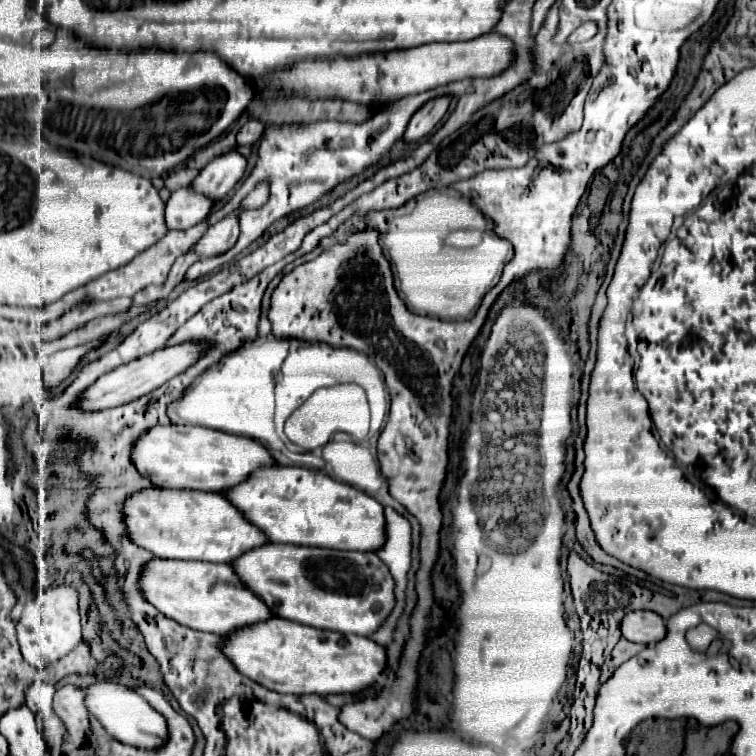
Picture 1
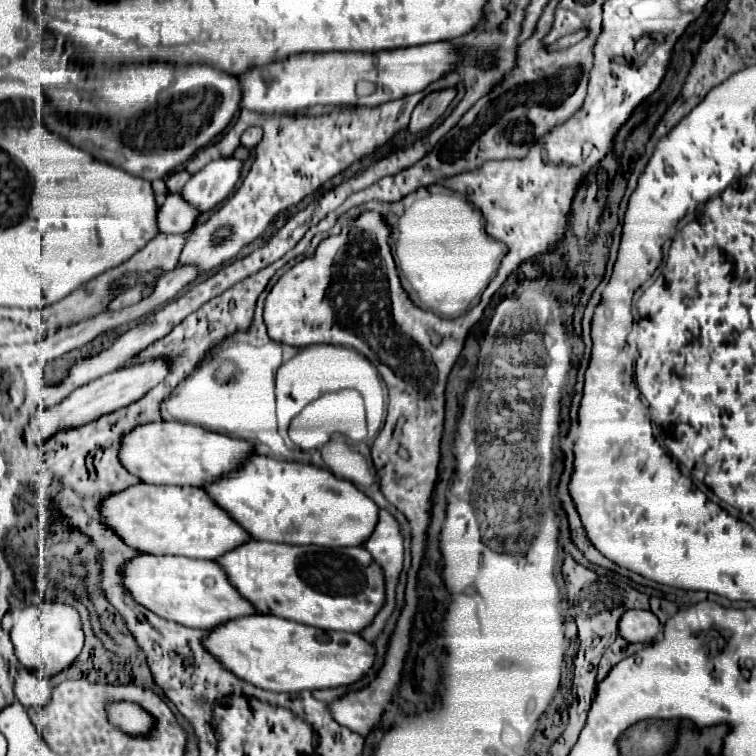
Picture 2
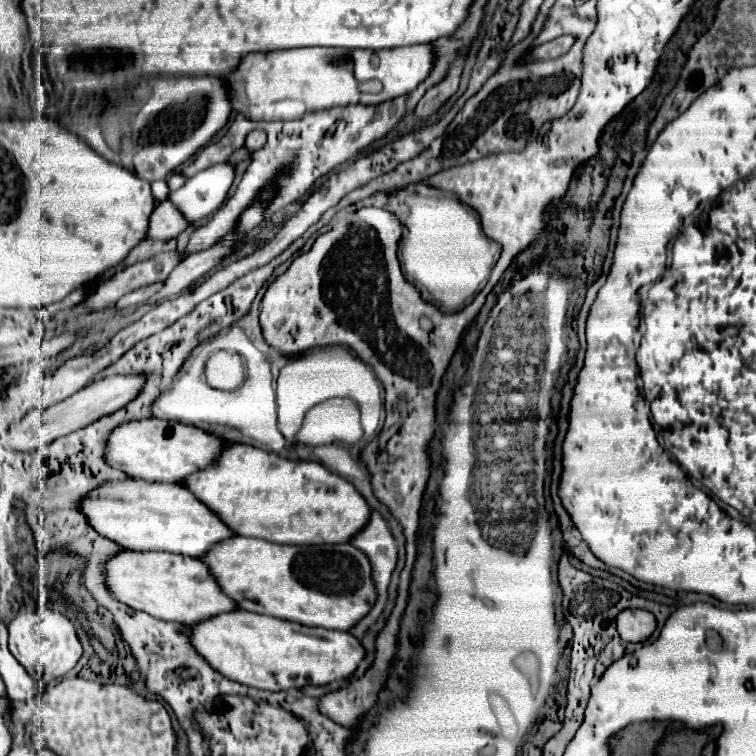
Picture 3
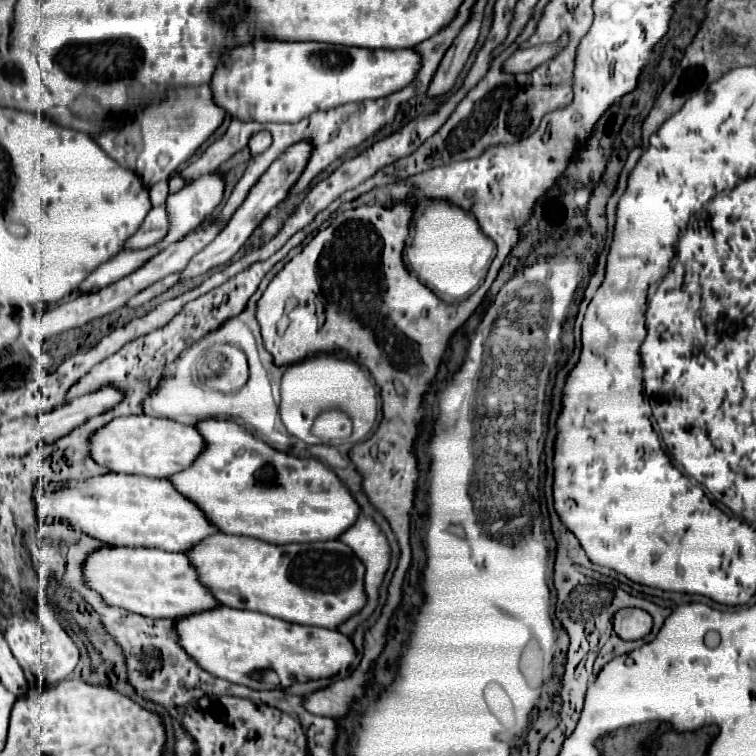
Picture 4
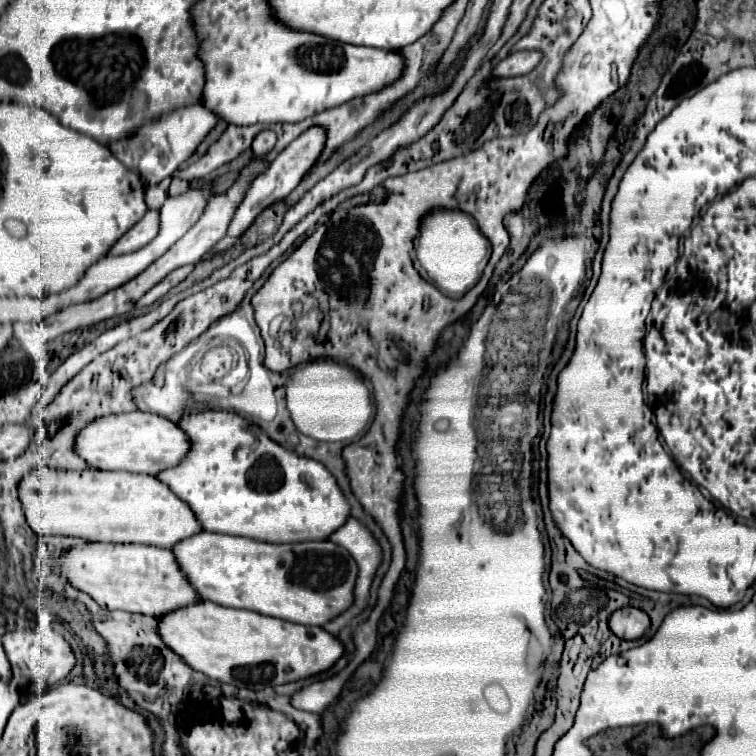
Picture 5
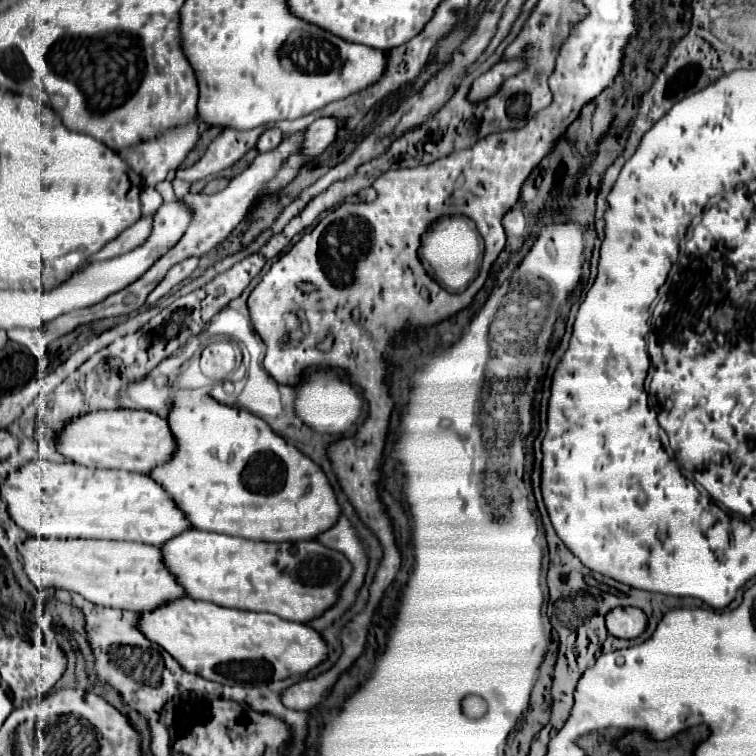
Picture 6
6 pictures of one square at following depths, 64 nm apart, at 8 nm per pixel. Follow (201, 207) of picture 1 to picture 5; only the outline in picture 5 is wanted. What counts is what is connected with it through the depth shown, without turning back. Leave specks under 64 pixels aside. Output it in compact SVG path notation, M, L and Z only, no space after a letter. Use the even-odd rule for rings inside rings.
M148 210L146 216L132 226L108 252L110 256L118 256L118 254L128 254L128 252L136 252L140 248L144 248L146 244L150 244L156 238L156 232L160 230L160 214L158 210Z

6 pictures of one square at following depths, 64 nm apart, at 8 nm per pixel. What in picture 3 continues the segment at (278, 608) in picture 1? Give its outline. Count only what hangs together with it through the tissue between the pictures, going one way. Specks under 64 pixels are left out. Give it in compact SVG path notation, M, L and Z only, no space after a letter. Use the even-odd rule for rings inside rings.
M236 536L210 550L202 560L210 566L222 590L238 602L242 610L268 614L282 620L292 620L308 626L320 626L330 630L354 628L376 604L378 592L372 578L372 566L368 556L352 544L322 544L322 546L284 546L268 540Z

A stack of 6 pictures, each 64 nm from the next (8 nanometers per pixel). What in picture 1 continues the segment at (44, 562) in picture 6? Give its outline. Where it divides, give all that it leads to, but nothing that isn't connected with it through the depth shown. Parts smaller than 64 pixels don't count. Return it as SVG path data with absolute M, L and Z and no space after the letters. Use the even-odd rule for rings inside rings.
M152 560L146 564L140 580L144 598L154 604L164 616L200 632L230 636L232 632L270 620L274 614L258 600L258 596L244 586L228 564L184 562L184 560Z

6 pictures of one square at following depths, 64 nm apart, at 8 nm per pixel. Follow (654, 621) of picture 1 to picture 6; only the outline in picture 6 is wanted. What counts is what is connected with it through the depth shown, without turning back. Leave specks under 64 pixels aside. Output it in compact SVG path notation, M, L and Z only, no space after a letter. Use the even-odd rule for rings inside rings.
M614 608L612 612L608 612L606 616L606 628L610 634L614 634L616 638L638 638L644 630L646 630L648 618L640 608Z

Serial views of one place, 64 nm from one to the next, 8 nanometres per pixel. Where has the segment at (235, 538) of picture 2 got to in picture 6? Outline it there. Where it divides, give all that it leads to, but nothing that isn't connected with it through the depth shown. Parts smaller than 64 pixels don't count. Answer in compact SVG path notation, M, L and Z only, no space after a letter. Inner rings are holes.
M40 458L10 474L2 486L2 496L14 522L36 538L132 540L162 548L170 538L192 528L190 520L178 508L178 504L148 474L134 474L124 470L94 470L80 464L54 464Z

